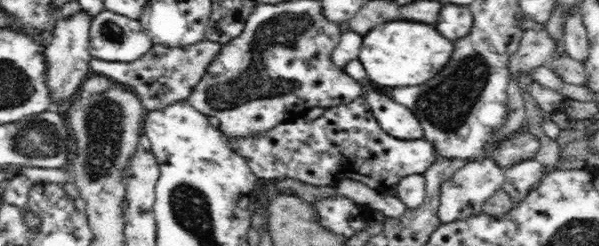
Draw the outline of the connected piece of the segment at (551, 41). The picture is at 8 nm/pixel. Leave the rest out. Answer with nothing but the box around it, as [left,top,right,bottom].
[509,30,559,76]

